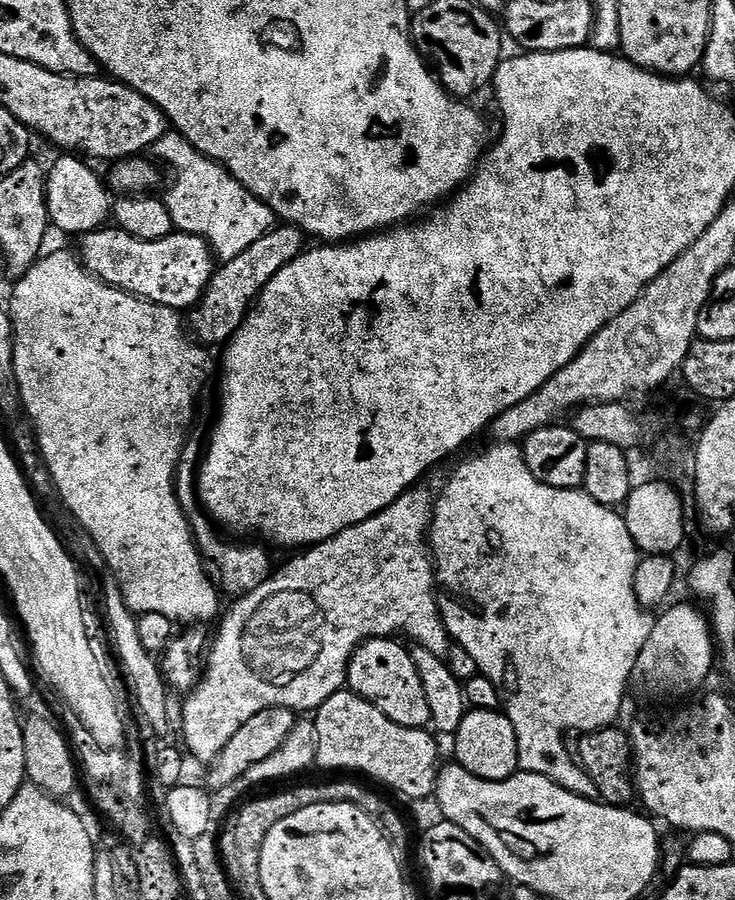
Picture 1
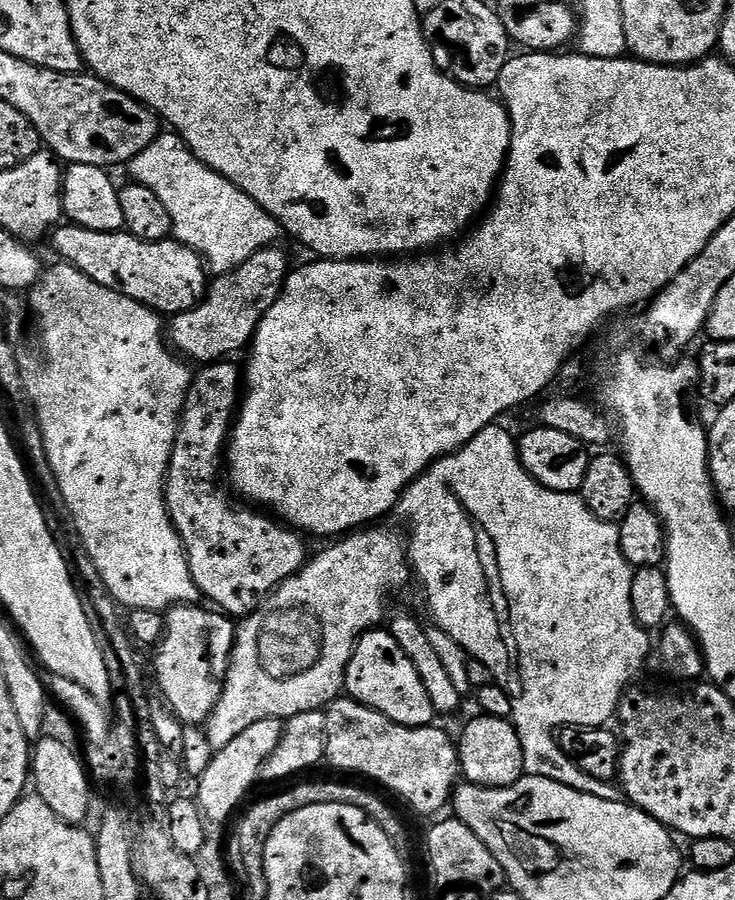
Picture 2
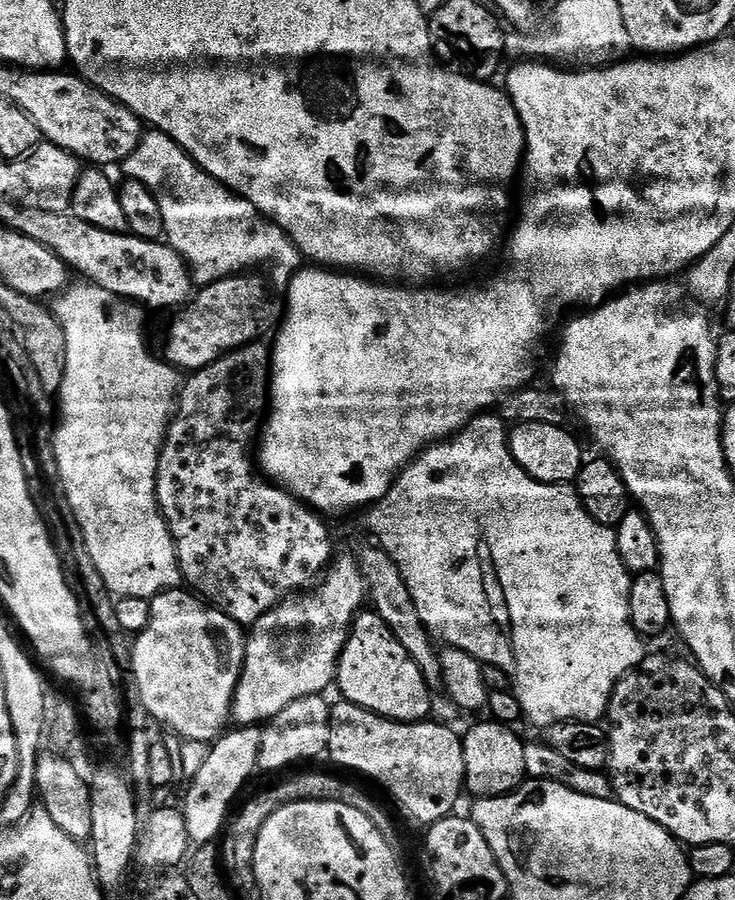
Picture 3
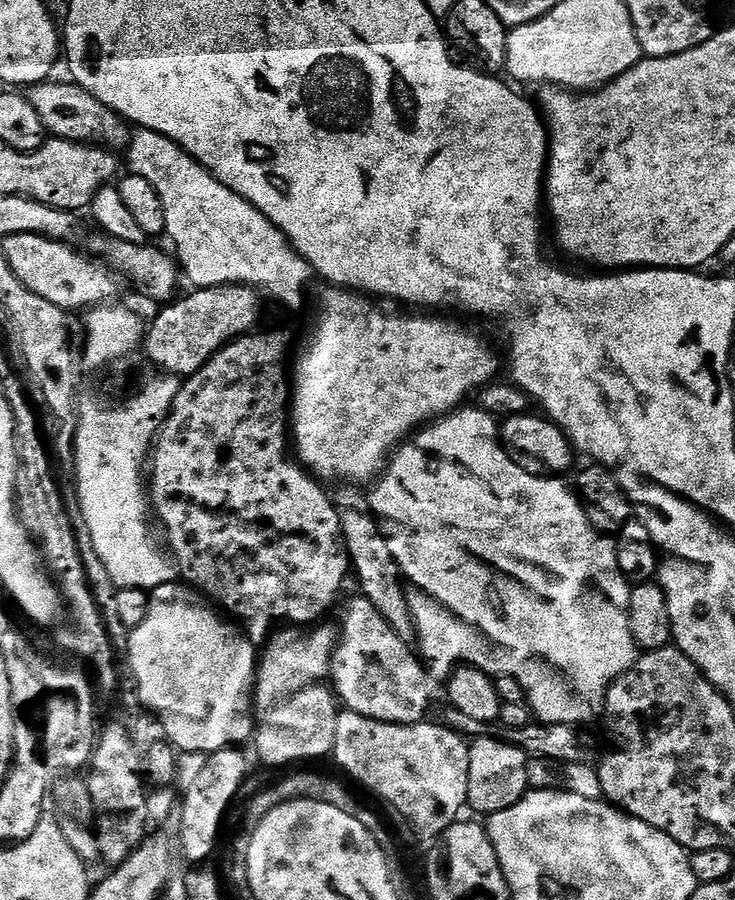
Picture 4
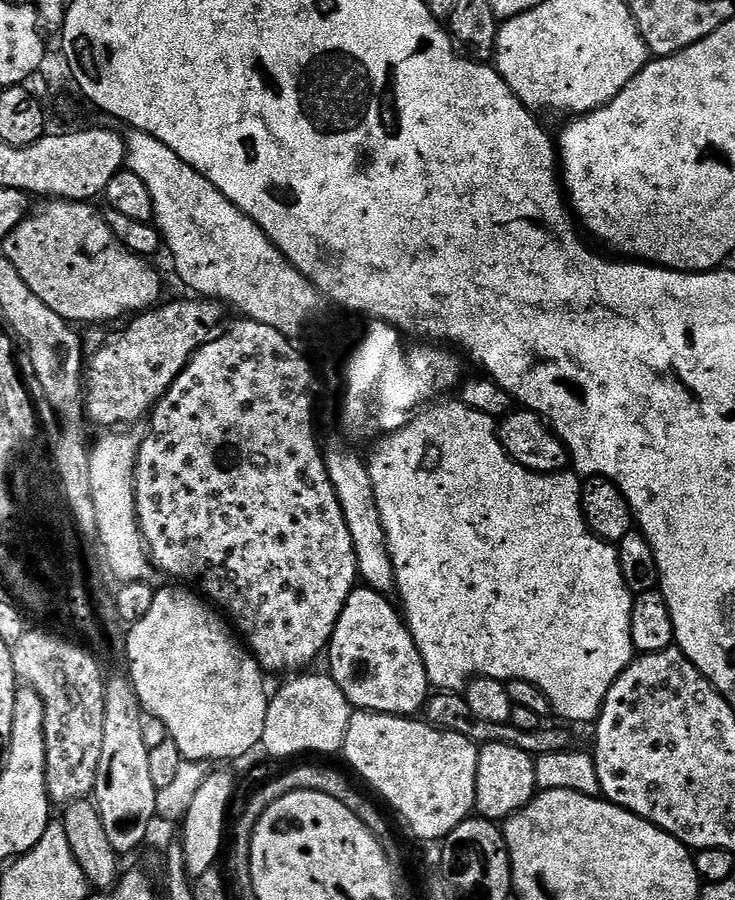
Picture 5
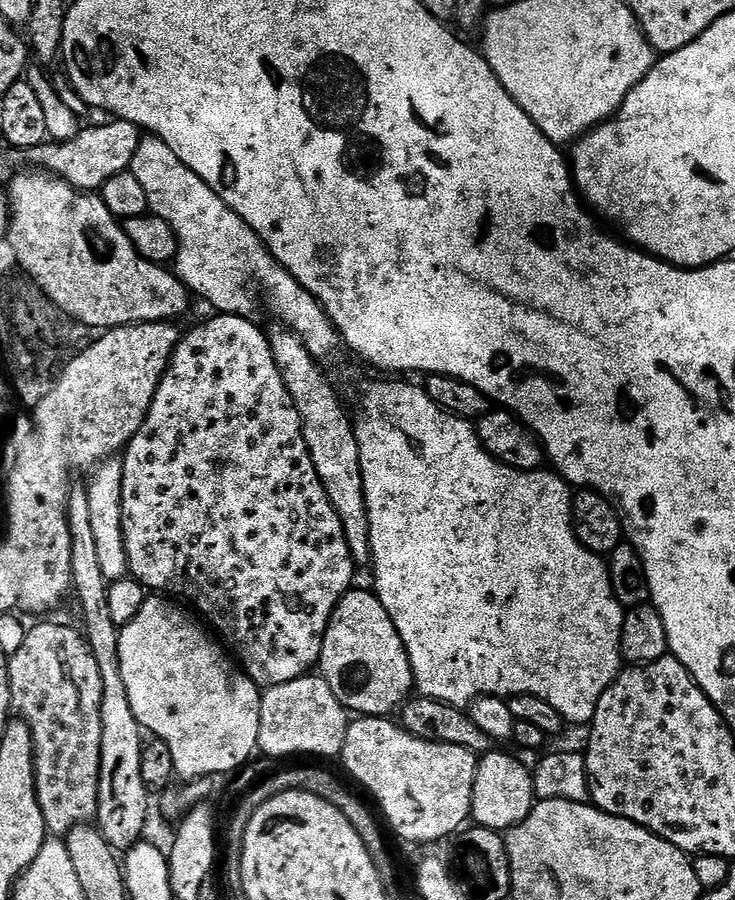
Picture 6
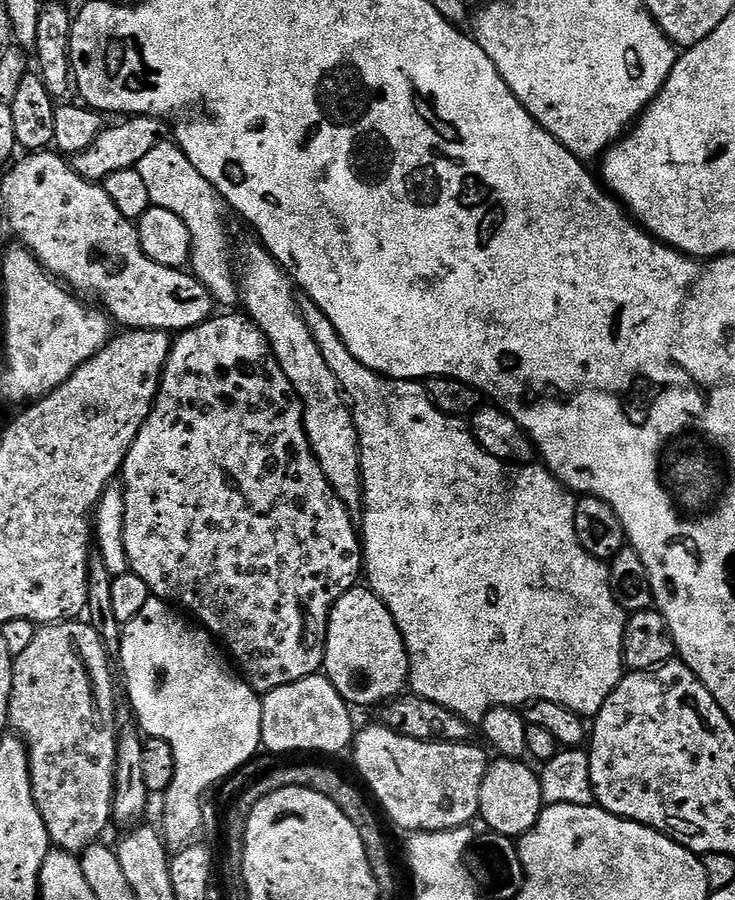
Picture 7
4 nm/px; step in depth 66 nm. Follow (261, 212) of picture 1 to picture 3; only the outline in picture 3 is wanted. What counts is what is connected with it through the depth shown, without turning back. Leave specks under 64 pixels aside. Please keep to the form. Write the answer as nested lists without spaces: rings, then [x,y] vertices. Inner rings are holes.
[[[145,131],[144,137],[138,142],[138,150],[134,150],[134,154],[124,160],[122,171],[127,179],[142,182],[158,198],[158,206],[162,206],[162,222],[167,243],[188,263],[188,270],[197,285],[212,284],[215,280],[227,276],[259,269],[256,268],[259,264],[269,264],[272,267],[271,283],[284,286],[301,271],[302,257],[294,241],[243,196],[230,191],[213,176],[203,172],[189,158],[188,152],[182,150],[182,146],[178,146],[178,142],[171,140],[166,133]]]

